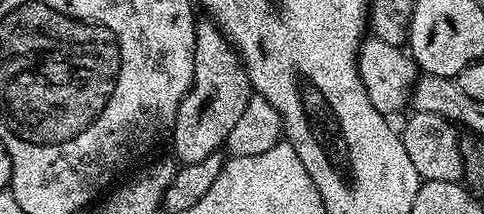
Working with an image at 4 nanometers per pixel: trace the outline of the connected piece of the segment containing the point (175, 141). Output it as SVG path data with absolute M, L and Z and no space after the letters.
M211 19L197 20L192 85L178 107L170 130L172 149L177 157L175 160L180 165L193 165L206 159L206 155L223 150L224 140L230 135L234 123L238 123L242 110L253 96L248 73L235 47Z

